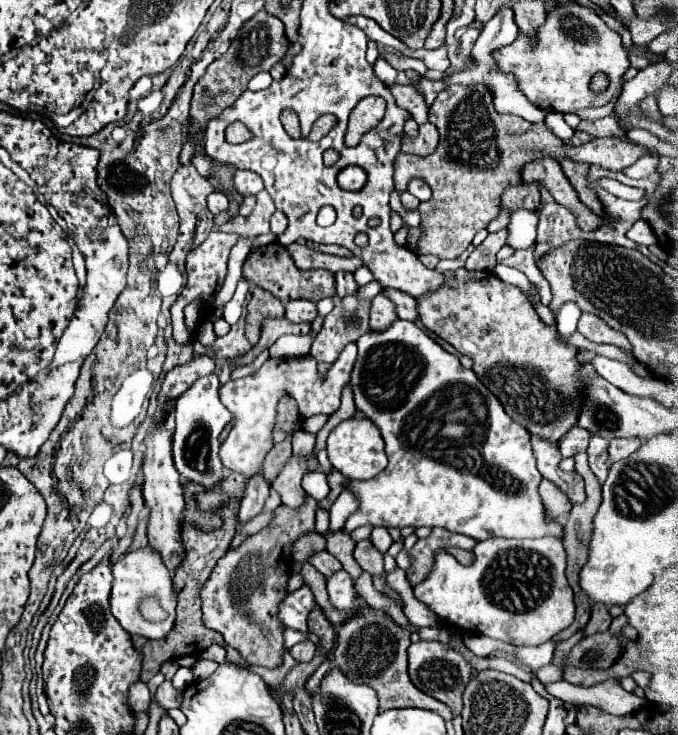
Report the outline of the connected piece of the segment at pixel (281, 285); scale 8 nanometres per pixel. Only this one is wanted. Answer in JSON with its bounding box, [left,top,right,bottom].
[244,243,334,303]

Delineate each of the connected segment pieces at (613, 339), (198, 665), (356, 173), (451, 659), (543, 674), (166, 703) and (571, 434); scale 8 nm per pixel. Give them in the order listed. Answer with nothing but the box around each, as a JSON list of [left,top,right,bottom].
[[578,313,630,349],[192,659,218,679],[338,167,366,191],[408,641,472,717],[538,665,562,683],[154,681,182,709],[560,427,590,457]]

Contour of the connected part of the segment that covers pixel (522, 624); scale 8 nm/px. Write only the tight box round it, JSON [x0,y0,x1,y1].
[416,537,574,645]

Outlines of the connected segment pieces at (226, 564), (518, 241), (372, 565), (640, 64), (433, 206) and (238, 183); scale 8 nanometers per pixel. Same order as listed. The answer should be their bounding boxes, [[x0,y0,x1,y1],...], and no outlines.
[[200,495,318,667],[508,209,540,249],[354,539,384,577],[626,43,654,69],[394,85,656,259],[234,169,264,195]]

